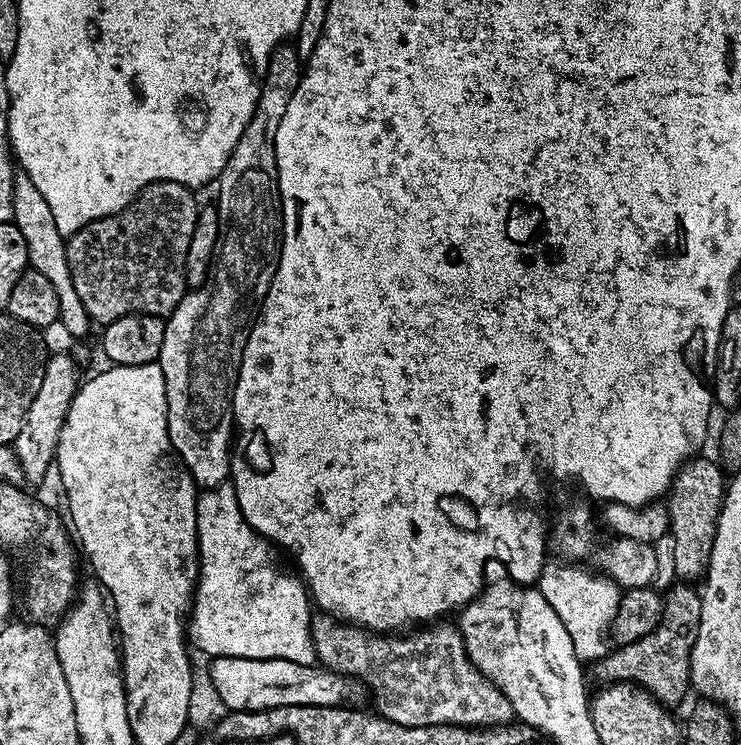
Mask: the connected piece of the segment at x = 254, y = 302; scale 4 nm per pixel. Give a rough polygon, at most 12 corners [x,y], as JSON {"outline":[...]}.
{"outline":[[274,49],[218,181],[220,237],[158,363],[192,481],[232,471],[232,399],[280,260],[274,138],[302,58]]}

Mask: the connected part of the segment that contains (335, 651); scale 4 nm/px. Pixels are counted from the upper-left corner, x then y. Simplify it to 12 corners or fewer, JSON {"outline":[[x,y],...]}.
{"outline":[[312,618],[316,659],[391,724],[508,726],[459,627]]}

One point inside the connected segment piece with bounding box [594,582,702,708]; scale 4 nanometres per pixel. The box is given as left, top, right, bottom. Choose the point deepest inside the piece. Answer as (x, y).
(659, 662)

